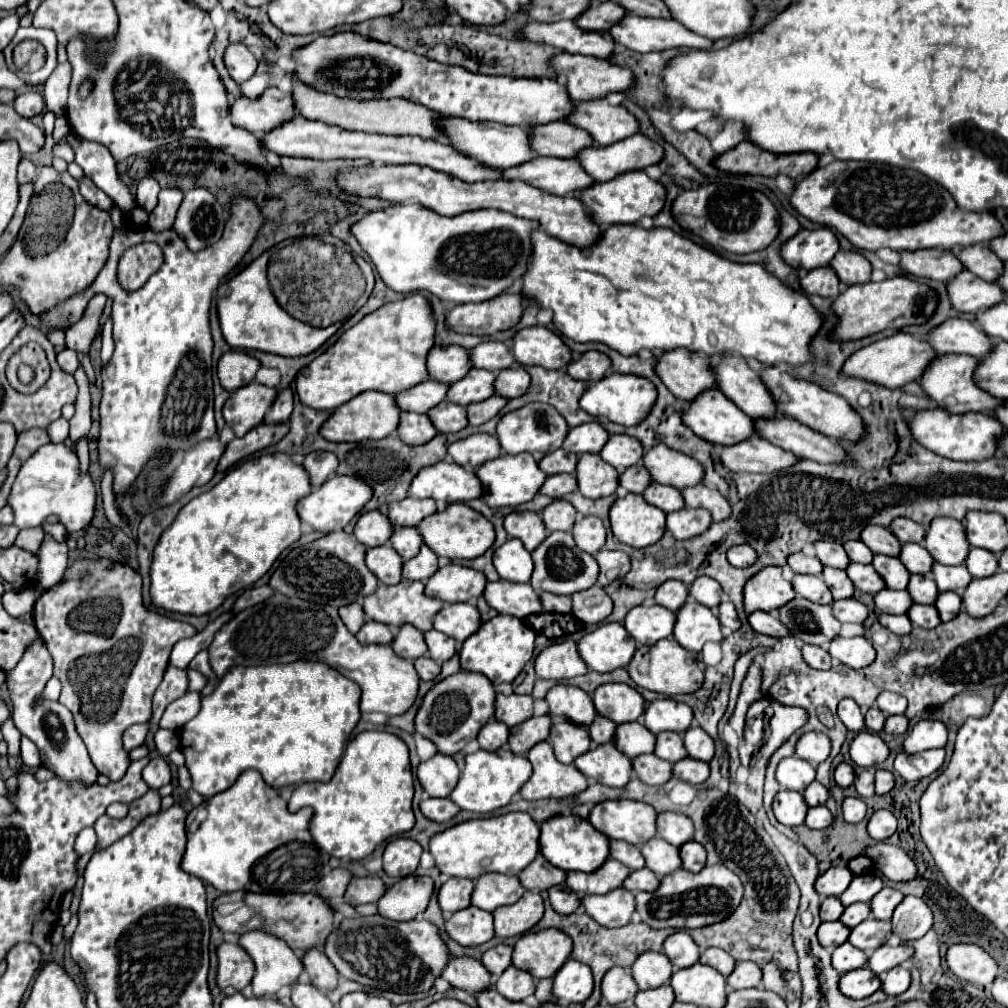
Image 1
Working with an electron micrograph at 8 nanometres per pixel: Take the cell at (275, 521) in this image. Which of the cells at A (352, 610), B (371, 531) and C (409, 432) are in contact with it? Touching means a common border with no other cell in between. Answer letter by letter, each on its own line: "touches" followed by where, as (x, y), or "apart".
A: apart
B: apart
C: apart

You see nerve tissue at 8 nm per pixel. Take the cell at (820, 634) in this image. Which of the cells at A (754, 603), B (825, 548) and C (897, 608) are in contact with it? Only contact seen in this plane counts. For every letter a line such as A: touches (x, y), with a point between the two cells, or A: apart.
A: touches (783, 605)
B: apart
C: apart

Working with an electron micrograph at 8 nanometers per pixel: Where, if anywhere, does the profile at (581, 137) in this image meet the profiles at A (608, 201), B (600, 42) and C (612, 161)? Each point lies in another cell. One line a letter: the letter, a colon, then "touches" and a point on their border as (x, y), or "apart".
A: apart
B: apart
C: touches (583, 150)

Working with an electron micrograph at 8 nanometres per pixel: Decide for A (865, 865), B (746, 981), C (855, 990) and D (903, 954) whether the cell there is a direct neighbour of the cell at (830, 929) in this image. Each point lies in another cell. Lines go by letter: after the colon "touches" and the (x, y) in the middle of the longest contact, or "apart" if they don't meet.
A: apart
B: apart
C: apart
D: apart

